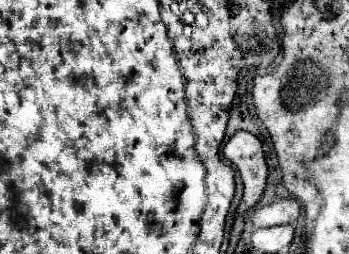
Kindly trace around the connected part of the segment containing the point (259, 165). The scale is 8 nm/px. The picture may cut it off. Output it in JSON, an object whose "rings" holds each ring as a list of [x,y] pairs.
{"rings":[[[238,131],[226,141],[224,157],[232,165],[236,165],[244,181],[244,199],[238,207],[238,213],[246,213],[250,207],[254,207],[262,199],[266,189],[268,165],[264,159],[262,143],[252,133]]]}

